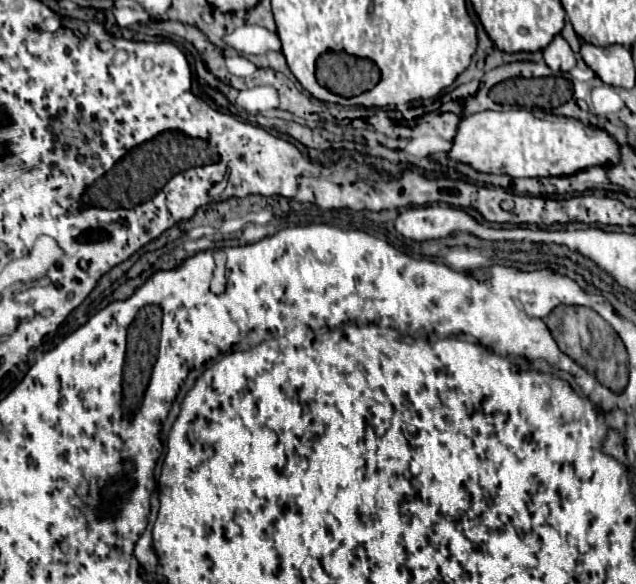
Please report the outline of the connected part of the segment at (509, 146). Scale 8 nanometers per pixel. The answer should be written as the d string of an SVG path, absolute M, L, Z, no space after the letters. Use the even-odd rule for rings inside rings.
M510 109L510 111L480 111L464 115L458 123L448 157L456 163L470 165L472 169L482 173L506 173L510 177L562 177L592 165L616 163L620 151L616 141L606 131L590 127L588 123L582 123L578 119L544 113L540 109Z

